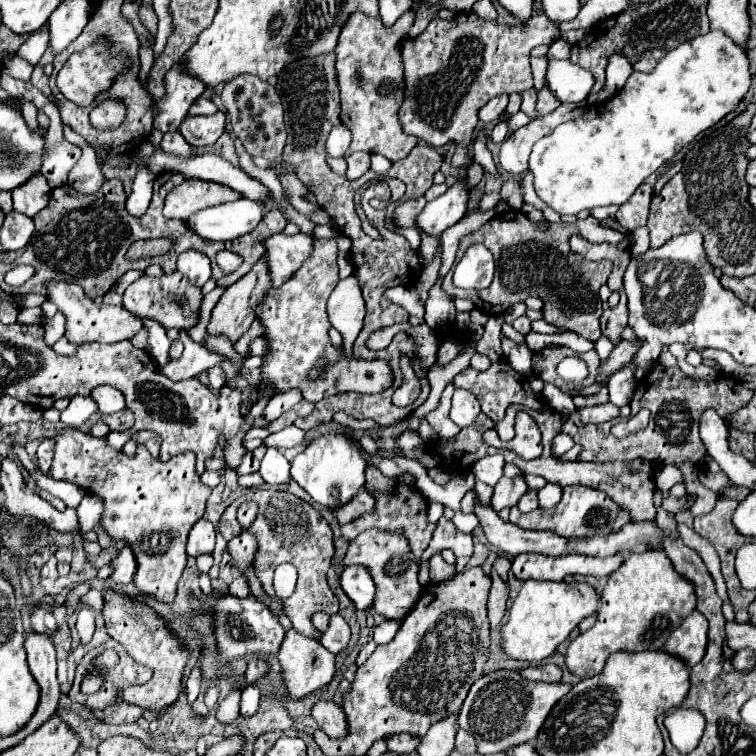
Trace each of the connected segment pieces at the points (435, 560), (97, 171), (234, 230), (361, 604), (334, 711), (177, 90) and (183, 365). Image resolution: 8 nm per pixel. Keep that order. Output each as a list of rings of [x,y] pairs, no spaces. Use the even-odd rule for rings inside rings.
[[[440,554],[432,556],[432,560],[430,560],[430,582],[432,582],[432,584],[448,582],[448,572],[450,572],[450,570],[452,570],[454,576],[456,576],[456,568],[450,566],[450,564],[446,564]]]
[[[63,124],[64,136],[72,144],[79,145],[82,148],[82,158],[78,160],[78,164],[70,170],[68,174],[68,184],[72,184],[78,192],[84,192],[84,194],[92,194],[100,188],[100,184],[104,182],[104,176],[102,176],[102,168],[98,164],[98,158],[96,158],[96,152],[92,150],[84,138],[79,134],[76,134],[67,124]]]
[[[234,200],[194,212],[184,222],[196,236],[204,240],[226,242],[252,232],[260,224],[262,216],[264,208],[260,208],[260,204],[252,204],[250,200]]]
[[[346,568],[340,576],[340,586],[354,602],[356,610],[368,610],[368,606],[372,606],[376,588],[364,568]]]
[[[319,701],[311,710],[312,717],[316,720],[321,730],[330,738],[344,736],[348,724],[344,722],[342,708],[332,701]]]
[[[172,68],[164,76],[164,88],[166,94],[156,102],[156,118],[154,118],[154,128],[160,132],[174,132],[180,122],[188,116],[190,106],[194,100],[206,90],[200,80],[188,80],[188,76],[180,76],[176,68]]]
[[[186,330],[180,331],[180,340],[184,342],[184,354],[162,368],[164,376],[172,378],[174,382],[180,382],[184,378],[194,378],[222,362],[218,354],[210,354],[208,350],[204,350],[202,344],[192,342]]]

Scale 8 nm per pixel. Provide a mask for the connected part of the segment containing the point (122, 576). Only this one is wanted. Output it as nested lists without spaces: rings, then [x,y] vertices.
[[[124,546],[124,550],[118,554],[118,558],[112,562],[112,566],[114,566],[114,574],[110,578],[112,582],[116,582],[116,584],[132,582],[134,572],[136,572],[136,560],[132,556],[132,550],[128,550]]]

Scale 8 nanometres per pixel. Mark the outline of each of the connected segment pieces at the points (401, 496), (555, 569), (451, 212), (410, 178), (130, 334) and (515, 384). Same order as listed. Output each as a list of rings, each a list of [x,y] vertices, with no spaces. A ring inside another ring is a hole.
[[[398,484],[396,490],[392,494],[384,494],[384,492],[372,492],[372,496],[376,498],[376,506],[372,512],[366,512],[362,514],[360,518],[352,520],[350,524],[342,526],[342,534],[346,540],[354,540],[360,532],[364,532],[366,528],[372,528],[372,526],[378,526],[378,528],[384,528],[384,530],[402,530],[408,534],[408,540],[412,544],[412,552],[414,556],[422,556],[424,548],[428,546],[428,542],[432,540],[432,534],[434,534],[434,528],[436,524],[434,522],[428,522],[426,518],[426,510],[428,510],[428,500],[422,496],[420,490],[412,488],[412,486],[404,486],[404,484]]]
[[[520,554],[514,558],[512,574],[518,580],[564,580],[572,574],[584,576],[610,576],[622,564],[622,556],[614,554],[610,558],[594,558],[584,554],[566,556],[544,556],[544,554]]]
[[[464,180],[456,182],[440,198],[424,206],[424,210],[416,218],[418,230],[438,238],[446,228],[454,226],[458,220],[464,218],[468,210],[468,198],[470,198],[470,190],[466,188]]]
[[[418,142],[406,158],[392,162],[388,174],[400,178],[406,184],[406,190],[414,190],[410,198],[418,198],[432,186],[432,174],[440,170],[440,164],[442,156],[434,148]]]
[[[50,282],[48,284],[48,300],[58,306],[60,312],[64,312],[68,324],[66,324],[66,336],[76,346],[84,342],[122,342],[134,338],[142,330],[140,318],[128,312],[124,306],[108,306],[108,304],[96,304],[88,296],[84,296],[84,290],[70,282]]]
[[[502,358],[500,362],[496,362],[496,364],[492,364],[486,372],[478,372],[478,370],[474,370],[474,368],[466,368],[466,370],[462,370],[456,378],[454,378],[454,388],[466,388],[466,390],[470,390],[476,398],[478,398],[478,402],[480,402],[480,398],[482,396],[488,396],[488,400],[484,402],[486,406],[482,406],[482,412],[490,418],[490,420],[494,420],[494,422],[500,422],[504,416],[506,416],[506,410],[508,410],[508,406],[512,406],[512,404],[522,404],[522,406],[528,406],[528,408],[532,408],[532,410],[540,410],[542,406],[540,406],[540,398],[538,396],[530,396],[530,394],[526,394],[526,380],[520,376],[520,374],[516,374],[512,368],[508,368],[508,362]]]

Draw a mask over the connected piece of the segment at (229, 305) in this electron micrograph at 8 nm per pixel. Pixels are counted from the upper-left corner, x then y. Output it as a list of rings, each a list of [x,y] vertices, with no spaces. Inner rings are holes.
[[[260,258],[244,278],[240,278],[222,294],[212,310],[206,332],[210,336],[222,334],[232,344],[236,344],[236,340],[254,322],[252,304],[260,300],[260,296],[264,296],[268,288],[272,288],[272,282],[268,280],[268,268],[264,268],[264,258]]]

